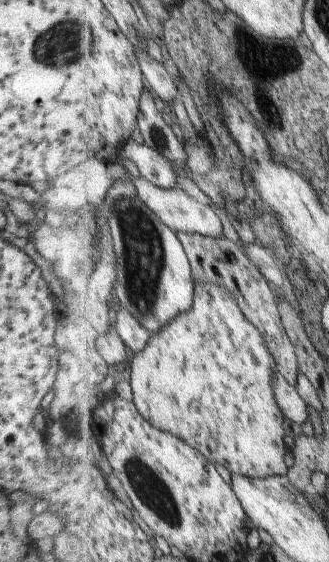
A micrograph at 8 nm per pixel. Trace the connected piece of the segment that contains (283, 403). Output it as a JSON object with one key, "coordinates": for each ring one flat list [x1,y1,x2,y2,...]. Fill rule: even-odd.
{"coordinates":[[275,372,275,378,273,378,273,390,281,410,284,410,284,416,289,418,289,420,293,420,293,422,297,422,299,425,307,422,308,414,305,400,295,390,295,386,289,384,287,378,278,372]]}

